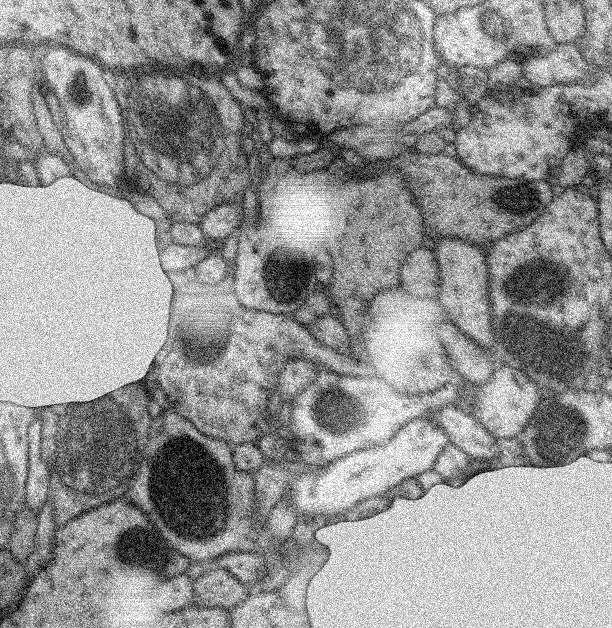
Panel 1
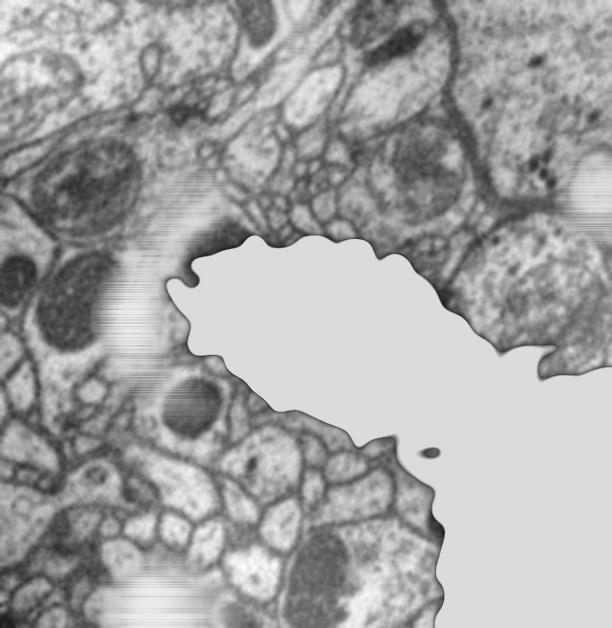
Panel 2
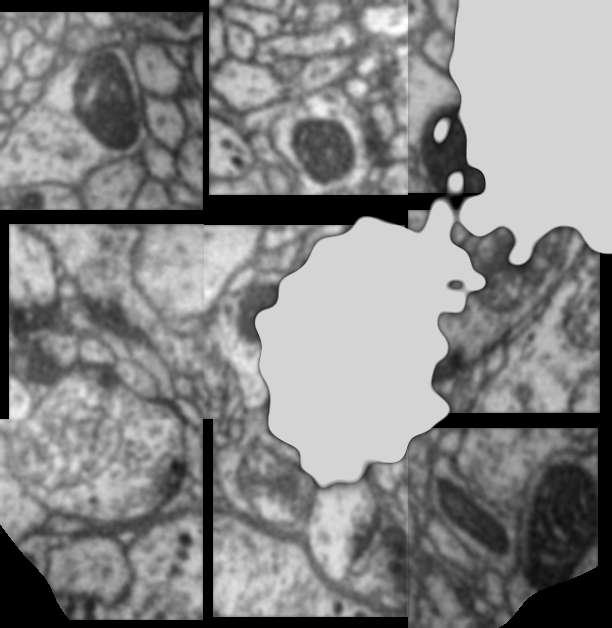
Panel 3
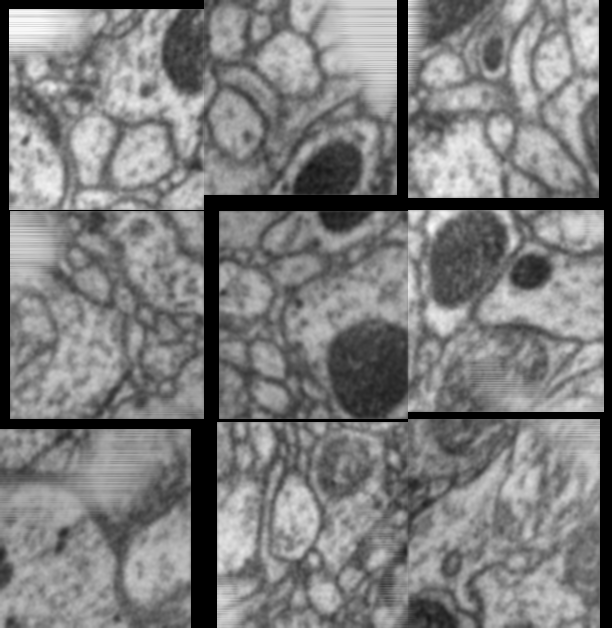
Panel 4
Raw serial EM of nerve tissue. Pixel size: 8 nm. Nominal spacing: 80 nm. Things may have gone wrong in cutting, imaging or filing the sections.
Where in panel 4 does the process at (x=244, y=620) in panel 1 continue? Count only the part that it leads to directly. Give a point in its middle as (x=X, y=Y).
(x=528, y=97)

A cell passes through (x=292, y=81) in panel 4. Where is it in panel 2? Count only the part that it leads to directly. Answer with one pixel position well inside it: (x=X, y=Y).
(x=183, y=486)

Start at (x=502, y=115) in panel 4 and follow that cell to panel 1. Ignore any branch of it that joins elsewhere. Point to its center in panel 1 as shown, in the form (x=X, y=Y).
(x=249, y=569)

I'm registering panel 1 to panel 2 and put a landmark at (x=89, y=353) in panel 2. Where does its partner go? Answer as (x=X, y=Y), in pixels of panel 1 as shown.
(x=246, y=498)

